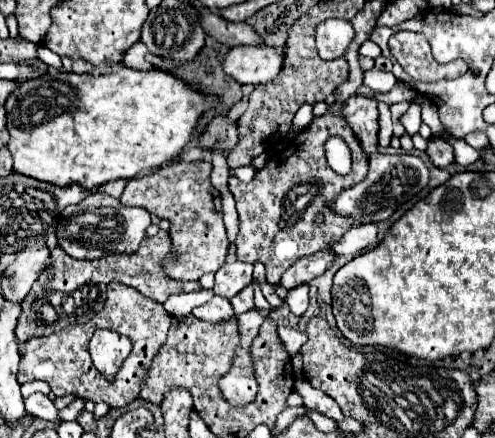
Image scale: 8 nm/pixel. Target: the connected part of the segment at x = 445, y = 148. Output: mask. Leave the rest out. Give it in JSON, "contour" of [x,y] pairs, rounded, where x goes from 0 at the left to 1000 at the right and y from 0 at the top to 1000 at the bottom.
{"contour":[[[873,315],[865,320],[865,338],[861,338],[865,361],[873,365],[877,379],[885,384],[901,384],[917,370],[917,352],[913,352],[913,333],[901,320],[889,315]]]}

